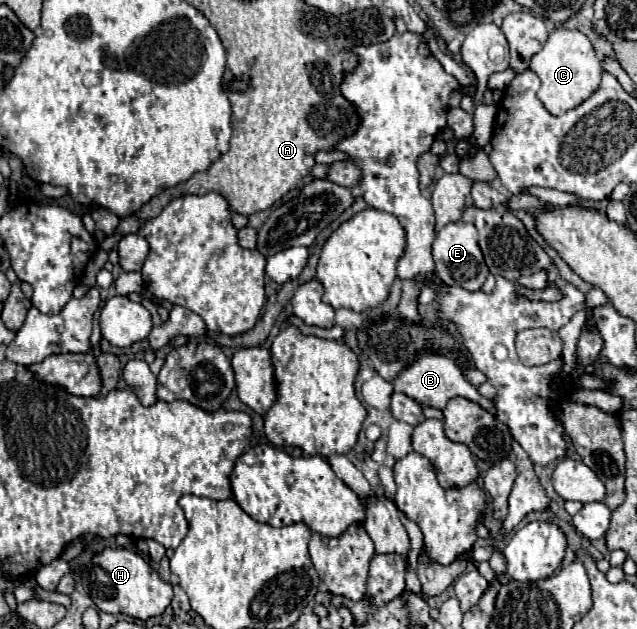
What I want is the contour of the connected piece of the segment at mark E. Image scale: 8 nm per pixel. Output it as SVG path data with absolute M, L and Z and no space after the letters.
M456 221L456 223L448 223L444 229L440 229L436 233L436 241L432 245L432 255L434 255L438 277L446 285L464 287L468 291L480 291L480 287L484 285L484 281L488 277L488 267L484 263L480 247L478 247L478 231L472 223Z

